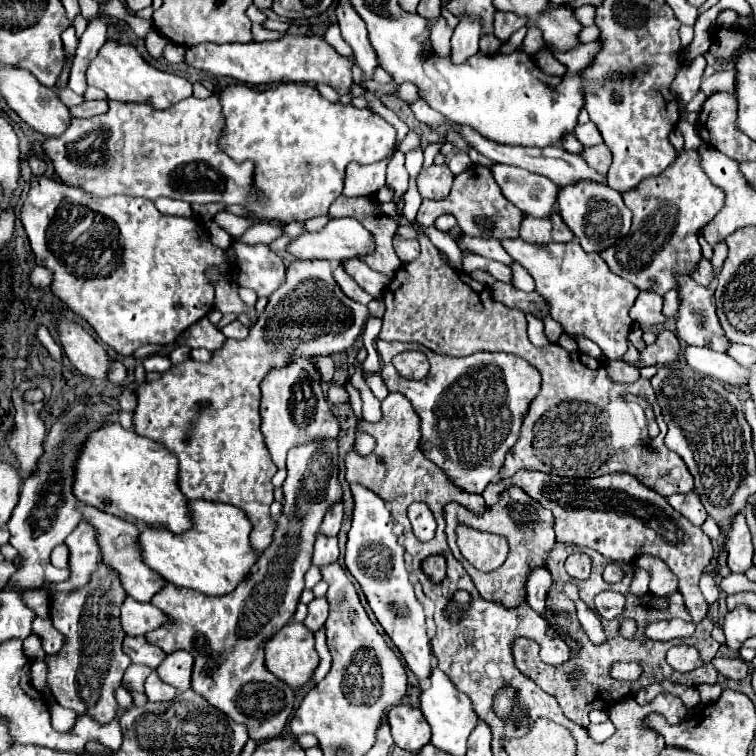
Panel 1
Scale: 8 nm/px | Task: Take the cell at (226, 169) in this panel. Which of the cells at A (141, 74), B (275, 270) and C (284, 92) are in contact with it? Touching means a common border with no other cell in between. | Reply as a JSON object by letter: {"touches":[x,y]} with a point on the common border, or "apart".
{"A":{"touches":[149,103]},"B":"apart","C":{"touches":[229,154]}}

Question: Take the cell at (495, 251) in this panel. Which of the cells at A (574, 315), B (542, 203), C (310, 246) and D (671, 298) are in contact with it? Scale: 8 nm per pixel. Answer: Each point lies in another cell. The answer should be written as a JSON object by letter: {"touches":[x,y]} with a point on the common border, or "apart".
{"A":{"touches":[507,251]},"B":"apart","C":"apart","D":"apart"}

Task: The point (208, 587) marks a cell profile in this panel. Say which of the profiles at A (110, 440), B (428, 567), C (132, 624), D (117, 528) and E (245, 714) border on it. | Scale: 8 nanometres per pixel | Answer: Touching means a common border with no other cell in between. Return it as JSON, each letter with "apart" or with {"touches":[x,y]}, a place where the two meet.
{"A":{"touches":[172,531]},"B":"apart","C":"apart","D":{"touches":[144,561]},"E":{"touches":[214,595]}}

